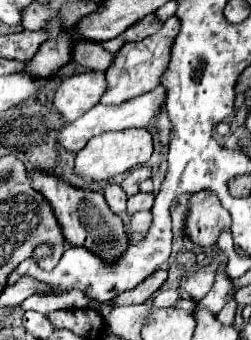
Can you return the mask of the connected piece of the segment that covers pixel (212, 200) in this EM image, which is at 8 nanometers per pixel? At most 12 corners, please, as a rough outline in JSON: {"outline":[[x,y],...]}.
{"outline":[[213,192],[189,198],[183,232],[215,246],[231,214]]}

